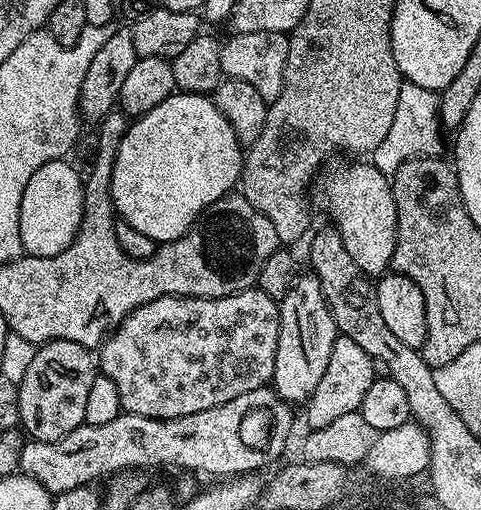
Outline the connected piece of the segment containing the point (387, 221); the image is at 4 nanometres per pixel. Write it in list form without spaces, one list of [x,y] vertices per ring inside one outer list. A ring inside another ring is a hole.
[[[353,159],[350,165],[326,168],[316,178],[311,197],[321,209],[329,212],[332,228],[341,233],[343,243],[365,272],[366,277],[377,279],[392,266],[397,246],[397,208],[393,198],[393,186],[386,174],[380,173],[371,163]],[[326,172],[326,173],[325,173]],[[325,173],[325,174],[324,174]]]

